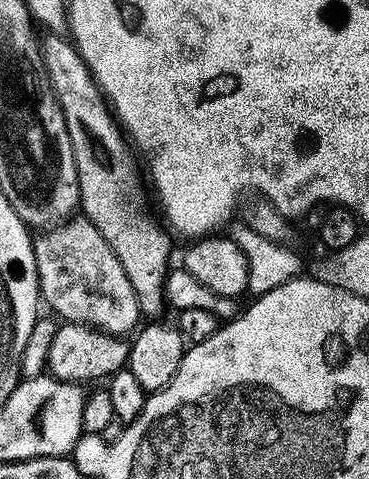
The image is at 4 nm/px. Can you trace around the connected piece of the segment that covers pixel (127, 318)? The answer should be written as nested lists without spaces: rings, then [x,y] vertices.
[[[75,215],[66,223],[56,224],[34,238],[35,262],[39,276],[39,296],[52,309],[52,314],[60,313],[64,322],[73,325],[88,326],[100,334],[122,338],[123,333],[134,334],[141,325],[139,300],[133,291],[133,283],[129,283],[129,275],[125,275],[125,267],[121,267],[121,259],[109,247],[109,243],[93,227],[93,223],[82,215]]]

